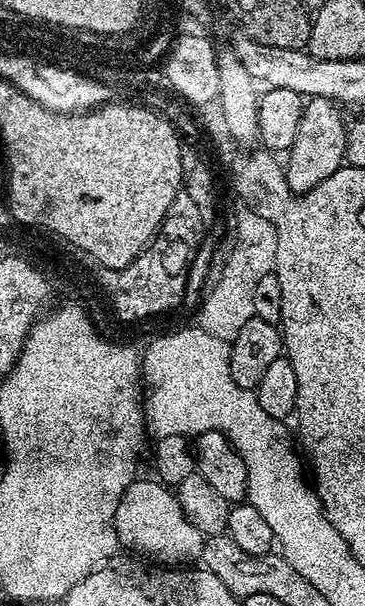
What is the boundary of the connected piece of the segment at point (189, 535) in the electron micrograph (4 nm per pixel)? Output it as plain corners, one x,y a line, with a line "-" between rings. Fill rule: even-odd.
151,479
152,481
140,480
133,480
132,484
126,487
126,491
118,503
115,527
119,544
123,548
125,545
126,548
133,549
136,552
133,554
139,555
141,558
151,559
153,562
163,563
168,567
195,562
192,560
195,557
197,560
204,552
205,534
200,533
198,527
194,527
194,523
190,523
190,519
186,519
186,515
180,506
180,501
169,486
156,479

